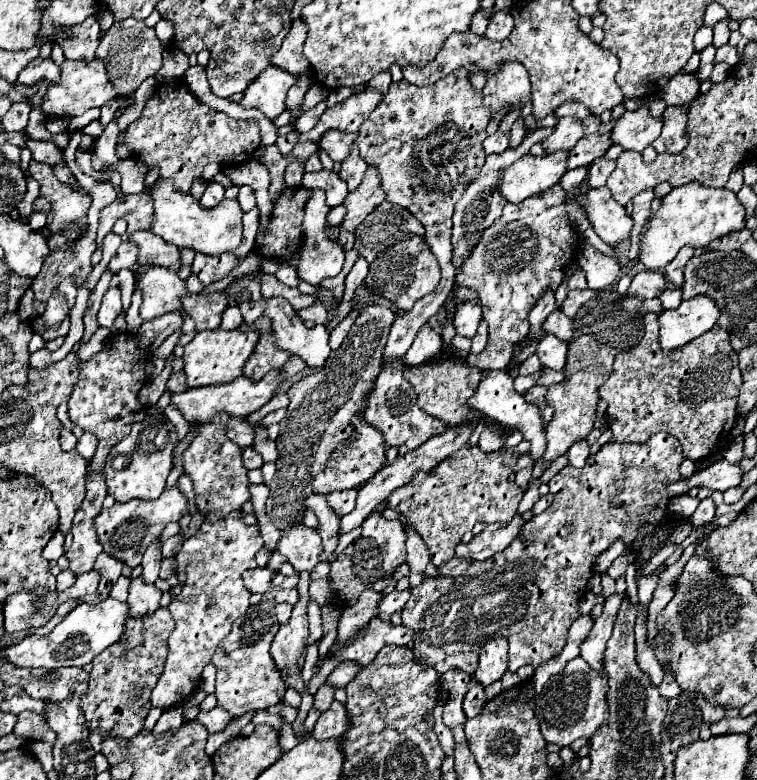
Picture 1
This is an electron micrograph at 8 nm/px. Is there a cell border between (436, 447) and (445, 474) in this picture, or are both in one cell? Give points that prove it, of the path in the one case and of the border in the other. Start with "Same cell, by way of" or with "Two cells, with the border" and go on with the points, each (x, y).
Two cells, with the border (417, 475), (420, 471), (433, 471), (434, 467), (439, 466), (440, 463), (454, 456), (456, 451), (465, 446)

